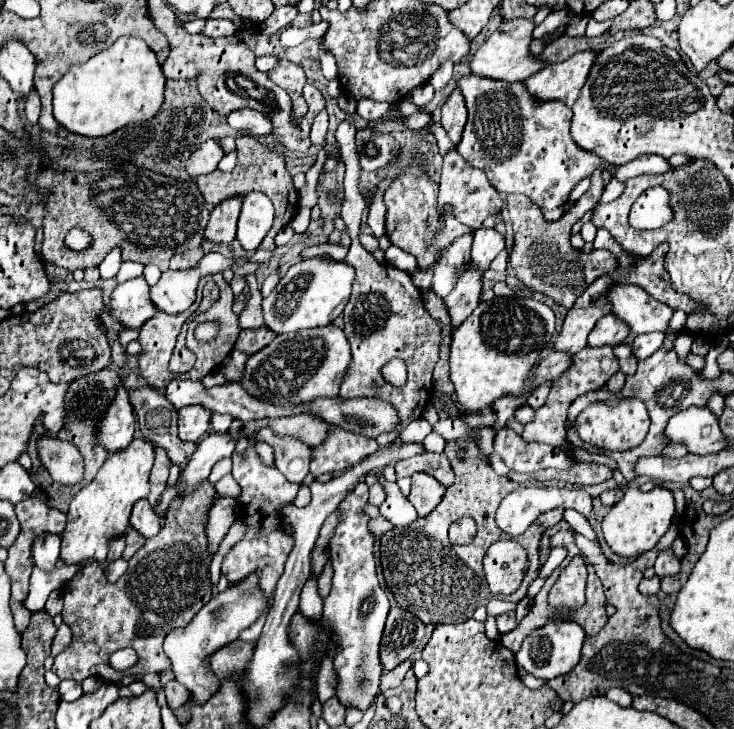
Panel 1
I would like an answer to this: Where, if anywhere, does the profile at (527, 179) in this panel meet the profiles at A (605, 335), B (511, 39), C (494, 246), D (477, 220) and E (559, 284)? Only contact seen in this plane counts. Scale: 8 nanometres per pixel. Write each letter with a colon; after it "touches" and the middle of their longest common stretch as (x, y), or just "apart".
A: apart
B: touches (496, 79)
C: apart
D: touches (481, 171)
E: touches (528, 198)

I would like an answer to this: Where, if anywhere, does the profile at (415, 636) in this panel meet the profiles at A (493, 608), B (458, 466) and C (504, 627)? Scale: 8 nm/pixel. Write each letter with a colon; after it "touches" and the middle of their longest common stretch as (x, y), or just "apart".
A: apart
B: touches (412, 612)
C: apart

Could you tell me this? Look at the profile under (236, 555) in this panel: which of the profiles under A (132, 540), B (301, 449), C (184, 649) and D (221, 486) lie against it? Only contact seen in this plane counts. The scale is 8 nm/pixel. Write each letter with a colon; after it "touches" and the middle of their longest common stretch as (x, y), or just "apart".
A: apart
B: touches (285, 476)
C: touches (262, 609)
D: touches (236, 482)

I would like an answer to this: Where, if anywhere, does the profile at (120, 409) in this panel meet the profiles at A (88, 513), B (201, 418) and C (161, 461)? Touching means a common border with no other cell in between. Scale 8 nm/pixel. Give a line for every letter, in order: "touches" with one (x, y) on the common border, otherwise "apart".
A: touches (122, 450)
B: apart
C: apart

